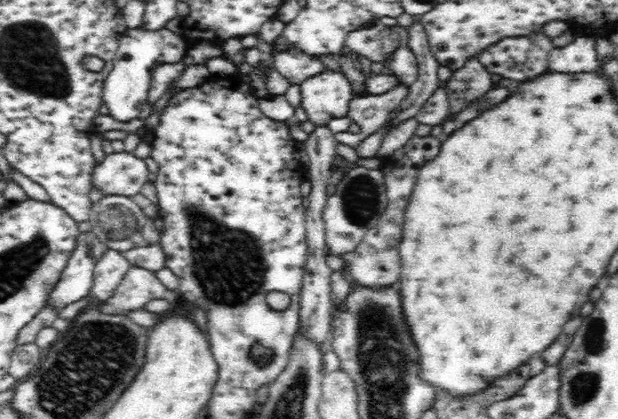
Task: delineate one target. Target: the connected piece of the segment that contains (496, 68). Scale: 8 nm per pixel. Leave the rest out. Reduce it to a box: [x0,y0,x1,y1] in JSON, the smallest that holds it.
[476,33,551,82]

